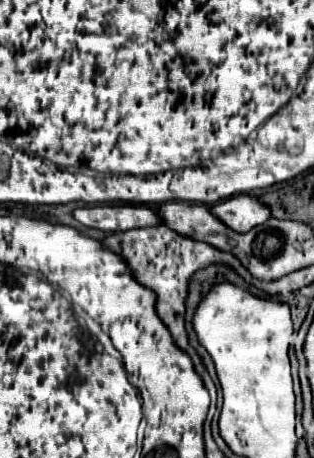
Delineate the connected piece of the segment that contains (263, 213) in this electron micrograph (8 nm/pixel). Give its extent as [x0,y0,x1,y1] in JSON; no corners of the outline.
[209,195,271,233]

